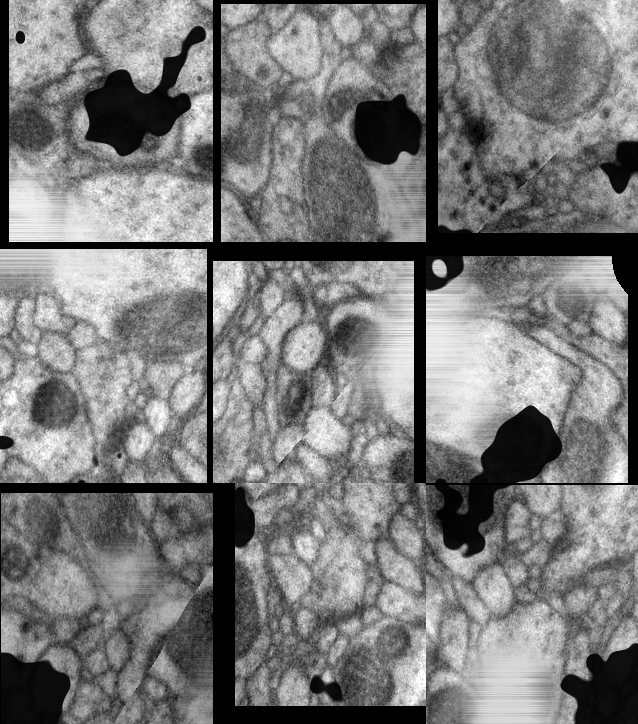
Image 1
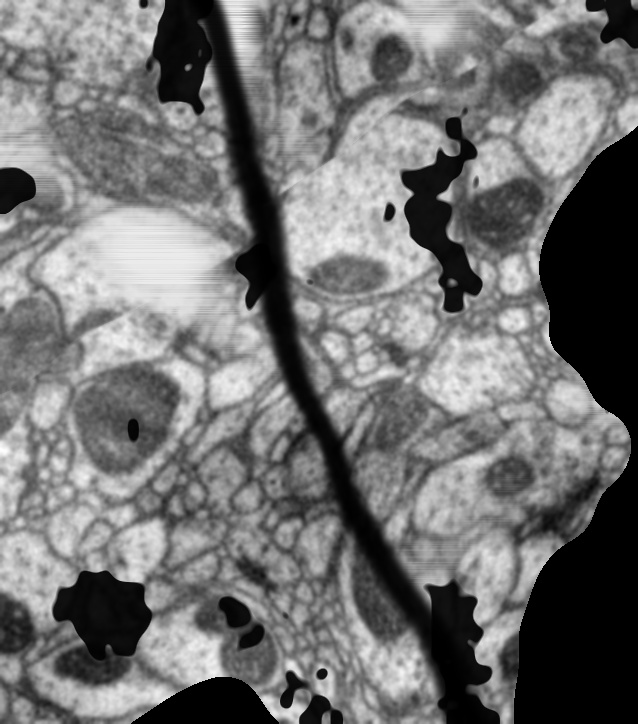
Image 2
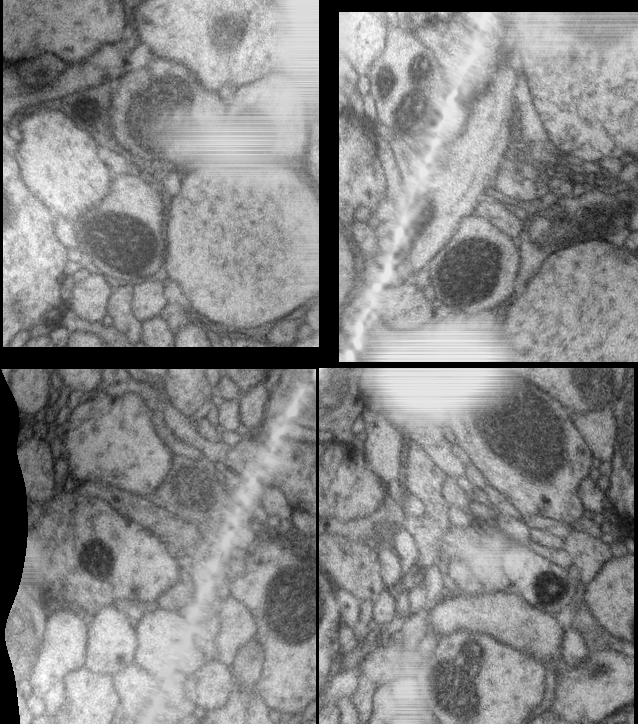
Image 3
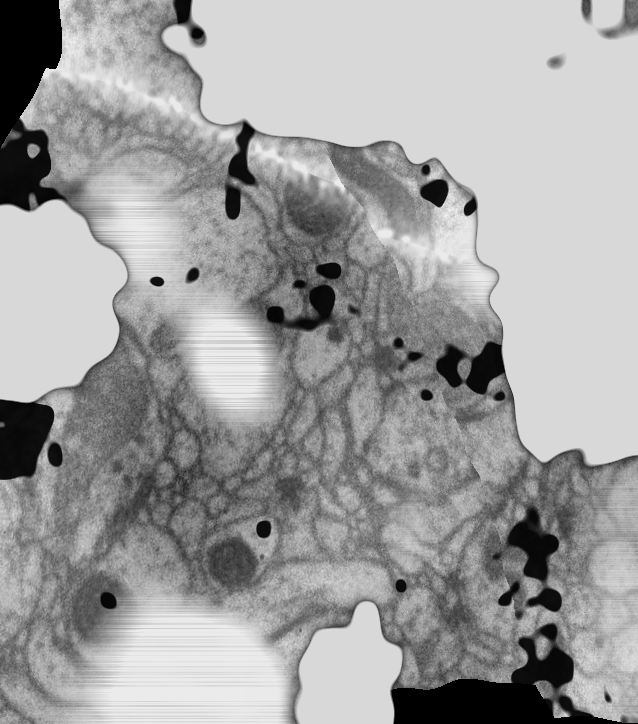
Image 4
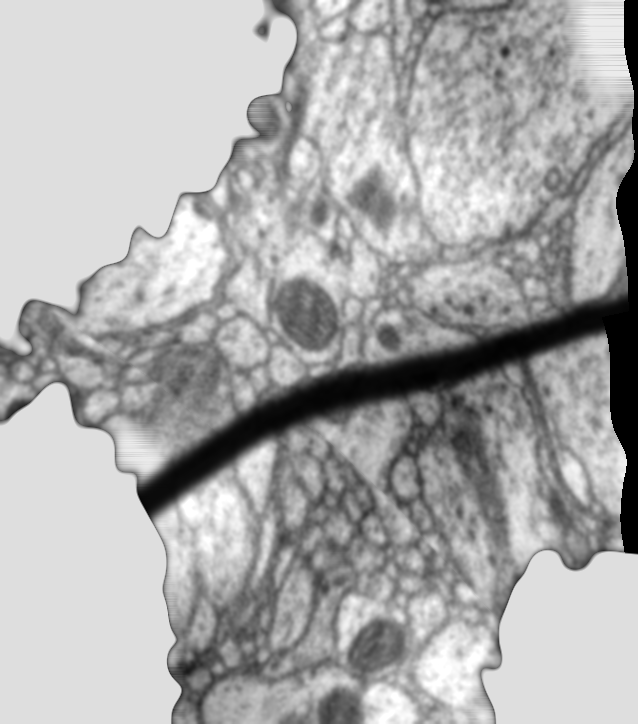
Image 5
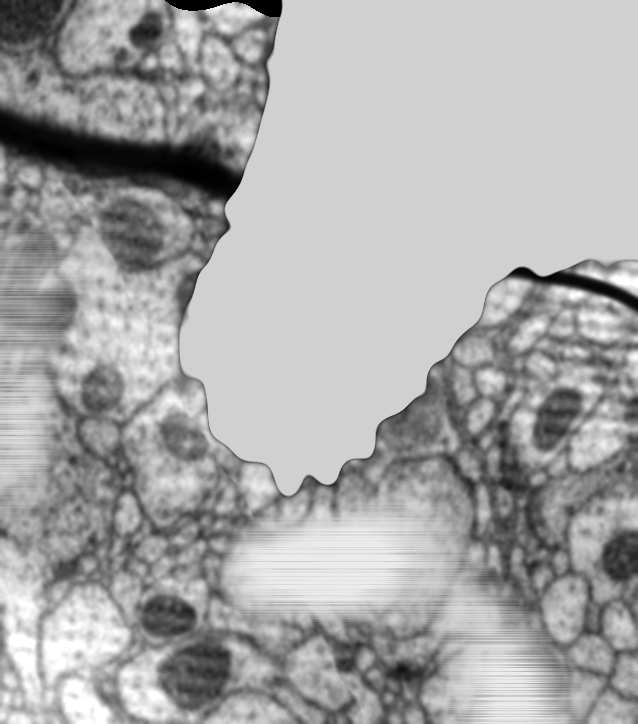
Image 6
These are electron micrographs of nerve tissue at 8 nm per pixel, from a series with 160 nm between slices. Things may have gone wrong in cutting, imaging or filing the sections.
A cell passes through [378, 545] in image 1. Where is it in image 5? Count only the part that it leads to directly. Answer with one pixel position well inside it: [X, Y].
[319, 644]

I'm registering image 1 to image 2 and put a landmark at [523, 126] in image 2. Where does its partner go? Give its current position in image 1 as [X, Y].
[13, 169]

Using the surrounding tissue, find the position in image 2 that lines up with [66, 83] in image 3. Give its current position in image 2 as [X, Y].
[556, 54]

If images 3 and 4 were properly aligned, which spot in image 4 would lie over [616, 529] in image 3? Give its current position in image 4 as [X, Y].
[162, 489]

